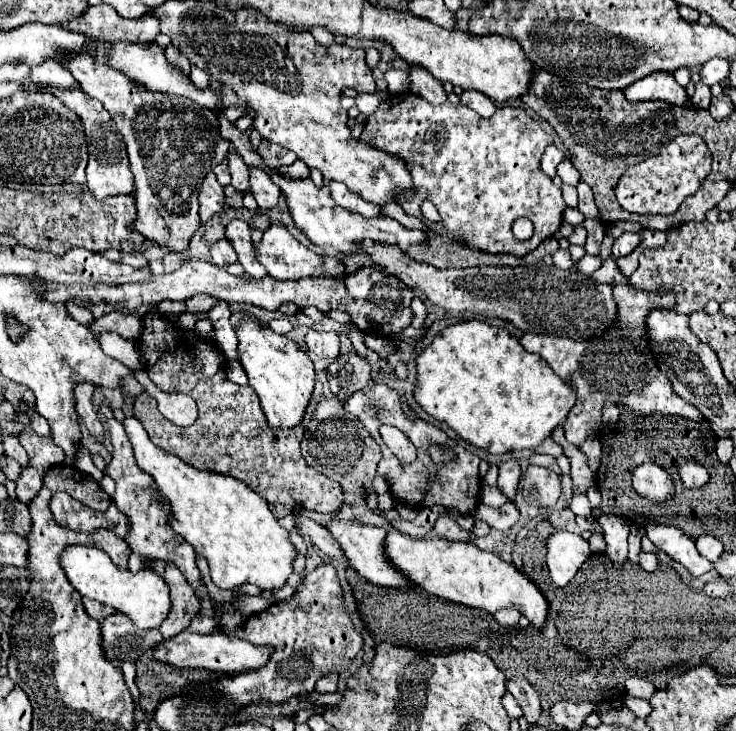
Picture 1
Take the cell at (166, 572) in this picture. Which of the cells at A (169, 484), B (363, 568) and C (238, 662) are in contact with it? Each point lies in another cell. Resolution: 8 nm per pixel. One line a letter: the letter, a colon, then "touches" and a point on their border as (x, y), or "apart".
A: apart
B: apart
C: touches (175, 634)

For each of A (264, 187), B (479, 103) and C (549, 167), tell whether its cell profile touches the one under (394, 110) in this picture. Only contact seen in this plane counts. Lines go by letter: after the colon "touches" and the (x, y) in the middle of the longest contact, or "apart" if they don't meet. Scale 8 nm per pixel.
A: apart
B: touches (477, 112)
C: touches (541, 164)

